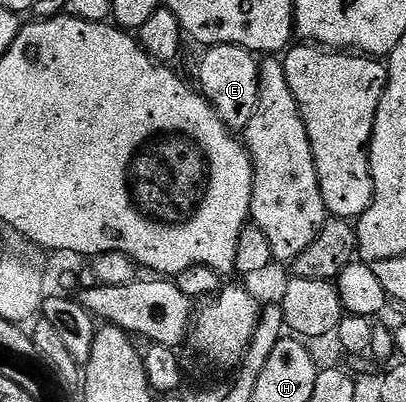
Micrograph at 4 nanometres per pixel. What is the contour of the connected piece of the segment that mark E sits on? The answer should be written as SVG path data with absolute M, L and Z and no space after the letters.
M217 45L206 48L202 53L198 90L232 133L246 132L249 121L253 121L253 113L257 113L260 60L237 45Z

